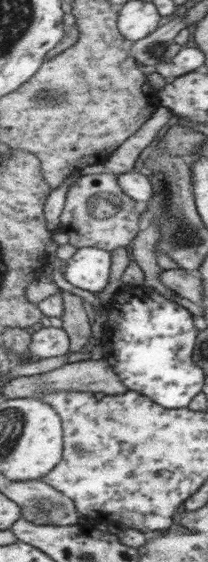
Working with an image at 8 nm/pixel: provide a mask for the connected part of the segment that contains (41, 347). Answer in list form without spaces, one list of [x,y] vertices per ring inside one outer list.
[[[45,324],[31,334],[27,350],[33,359],[61,356],[69,351],[68,336],[62,327],[55,328]]]

